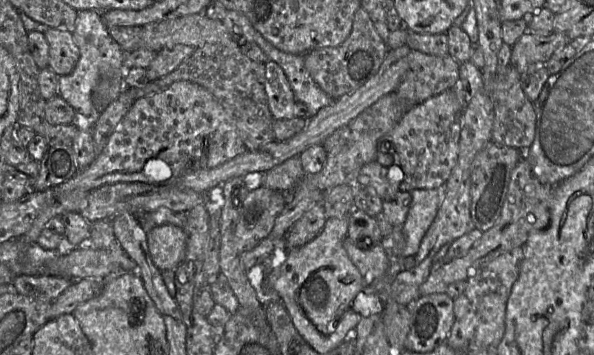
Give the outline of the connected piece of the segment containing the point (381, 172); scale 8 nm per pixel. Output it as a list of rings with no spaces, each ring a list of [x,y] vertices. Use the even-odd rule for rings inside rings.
[[[372,161],[361,168],[355,185],[371,187],[383,201],[393,201],[401,191],[402,180],[403,172],[399,167],[386,168]]]

